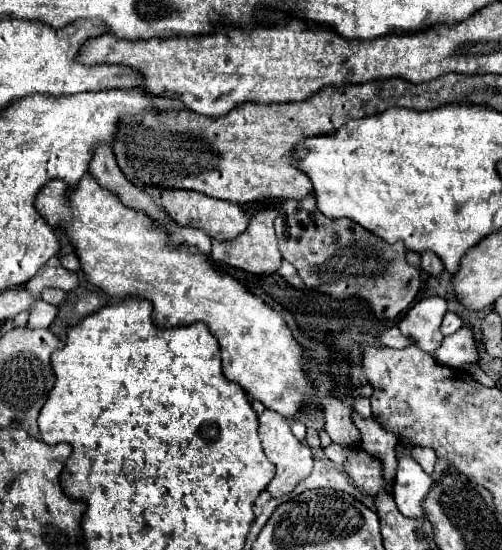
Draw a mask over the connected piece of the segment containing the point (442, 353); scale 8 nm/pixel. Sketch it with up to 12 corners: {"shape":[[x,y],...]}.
{"shape":[[469,327],[443,339],[435,361],[449,367],[479,363]]}

